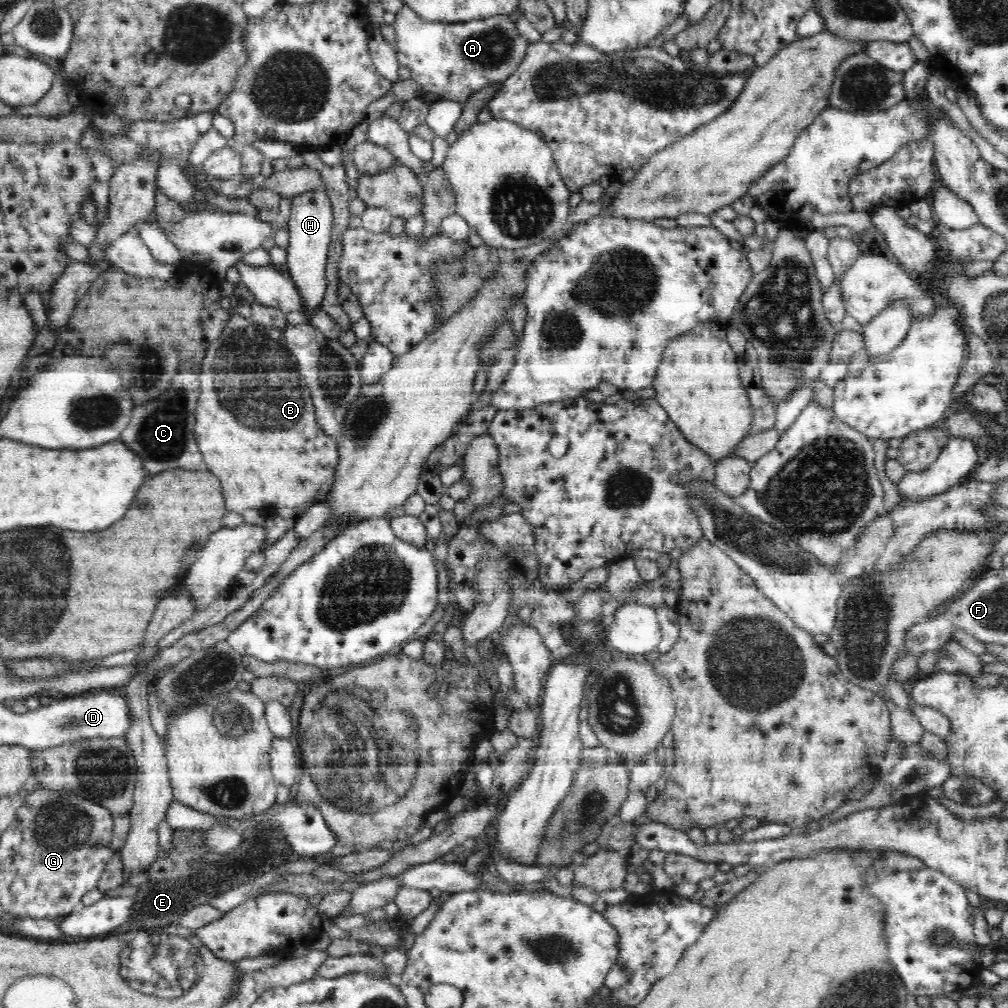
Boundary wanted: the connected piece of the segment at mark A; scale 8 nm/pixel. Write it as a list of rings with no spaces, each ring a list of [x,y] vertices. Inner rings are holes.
[[[403,5],[395,18],[398,62],[410,69],[409,78],[421,86],[421,94],[438,94],[441,99],[462,102],[462,106],[472,93],[503,83],[516,72],[529,46],[510,16],[490,16],[484,20],[450,24],[423,20],[412,8]]]

